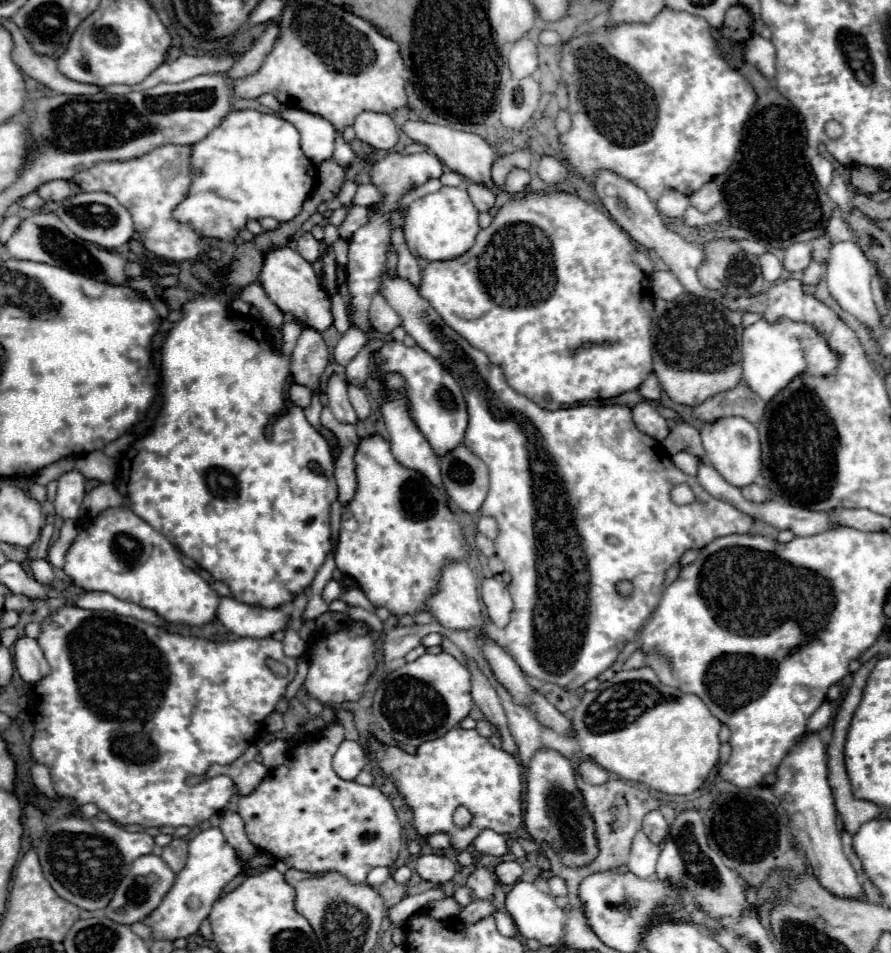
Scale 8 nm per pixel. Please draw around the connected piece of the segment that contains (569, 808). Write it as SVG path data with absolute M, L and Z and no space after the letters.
M540 750L534 754L528 766L526 786L526 828L536 842L550 842L564 864L580 866L590 864L596 858L596 834L594 820L586 814L580 792L574 784L574 768L568 758L554 750Z

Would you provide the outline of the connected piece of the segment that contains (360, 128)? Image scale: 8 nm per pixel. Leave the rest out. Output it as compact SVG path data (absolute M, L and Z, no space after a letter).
M360 112L354 120L356 138L372 144L374 148L392 150L398 142L398 128L388 114Z

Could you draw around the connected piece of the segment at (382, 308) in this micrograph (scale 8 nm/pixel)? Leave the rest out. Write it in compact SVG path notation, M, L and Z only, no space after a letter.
M378 292L370 304L370 320L380 334L390 334L396 326L402 324L400 316L392 310L392 306L386 302L386 298Z

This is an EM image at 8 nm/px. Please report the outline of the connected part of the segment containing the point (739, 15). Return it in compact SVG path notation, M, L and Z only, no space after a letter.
M732 6L726 12L726 20L722 26L722 34L728 40L736 40L736 42L744 42L750 38L750 16L744 8L740 6Z

